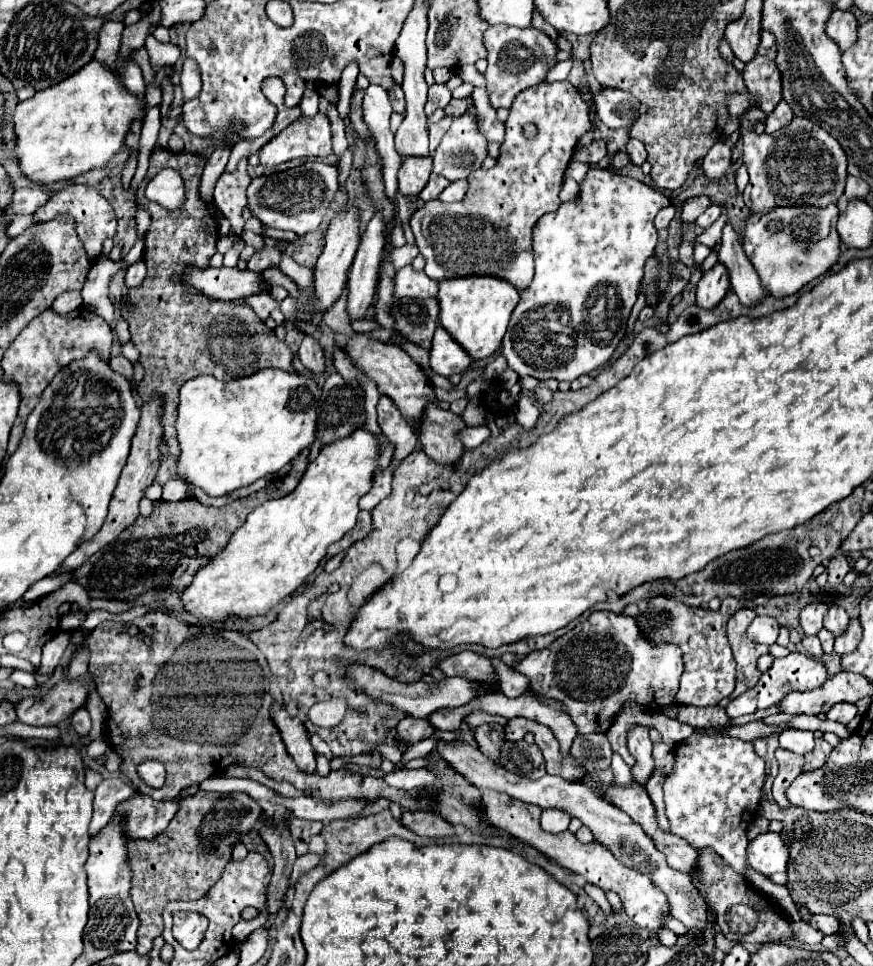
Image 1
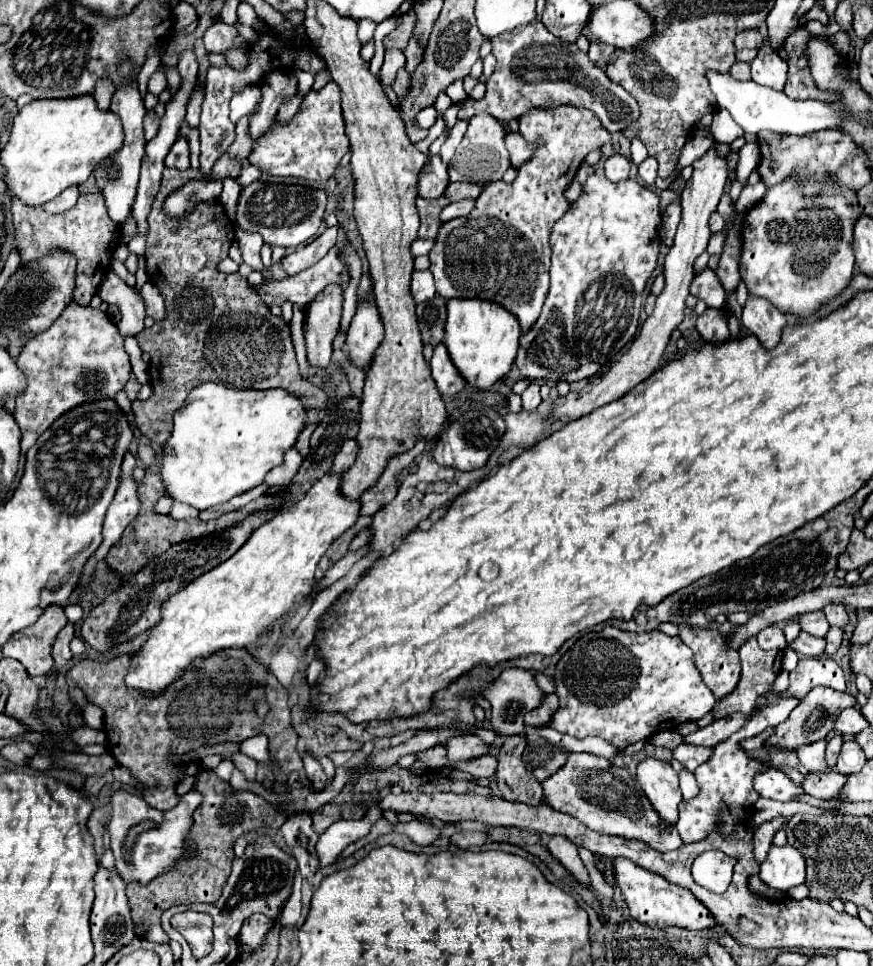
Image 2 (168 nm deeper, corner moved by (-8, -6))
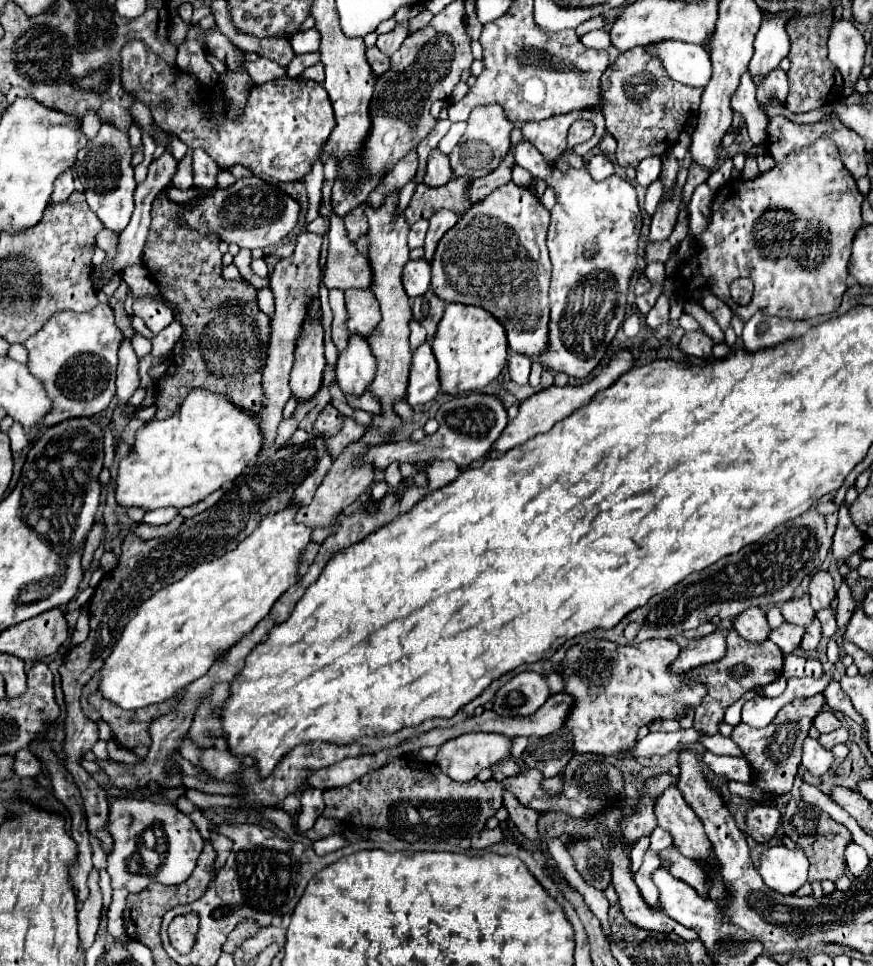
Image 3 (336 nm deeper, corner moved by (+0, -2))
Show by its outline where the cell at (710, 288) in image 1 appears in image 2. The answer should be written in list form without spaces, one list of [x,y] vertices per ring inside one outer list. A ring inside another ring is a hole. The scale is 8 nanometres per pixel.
[[[707,309],[703,315],[697,317],[697,333],[703,339],[703,343],[721,345],[721,343],[729,341],[727,319],[723,317],[721,311]]]

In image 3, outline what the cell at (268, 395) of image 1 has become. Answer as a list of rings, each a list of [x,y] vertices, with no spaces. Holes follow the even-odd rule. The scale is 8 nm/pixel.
[[[189,391],[185,403],[181,403],[181,411],[171,415],[165,421],[149,421],[137,431],[135,455],[129,455],[119,463],[117,475],[117,503],[123,507],[143,507],[147,511],[159,507],[189,507],[213,491],[221,489],[225,483],[231,483],[253,463],[263,447],[263,431],[261,419],[255,413],[247,413],[243,407],[235,405],[229,395],[213,393],[213,391]]]

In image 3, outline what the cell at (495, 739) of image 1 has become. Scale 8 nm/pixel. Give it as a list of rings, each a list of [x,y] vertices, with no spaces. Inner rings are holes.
[[[503,791],[503,807],[509,811],[509,817],[511,821],[519,827],[519,831],[531,839],[533,843],[539,843],[541,837],[537,833],[537,819],[539,819],[539,813],[525,807],[523,803],[519,803],[519,799],[511,793],[511,791]]]

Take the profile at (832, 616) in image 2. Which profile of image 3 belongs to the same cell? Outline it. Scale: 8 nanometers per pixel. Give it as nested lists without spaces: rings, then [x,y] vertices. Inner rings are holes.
[[[819,571],[811,583],[809,583],[809,595],[811,595],[811,605],[815,611],[821,611],[825,607],[831,607],[835,599],[835,587],[833,579],[827,571]]]

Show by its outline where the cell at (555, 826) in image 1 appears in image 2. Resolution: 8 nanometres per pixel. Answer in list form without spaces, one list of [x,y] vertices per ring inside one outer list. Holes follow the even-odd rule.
[[[549,839],[549,841],[547,841],[547,847],[549,847],[549,851],[567,867],[567,871],[571,871],[571,875],[573,875],[579,883],[583,883],[585,887],[589,887],[589,875],[587,875],[585,865],[583,865],[581,859],[579,859],[577,847],[573,847],[571,843],[565,843],[565,839]]]

